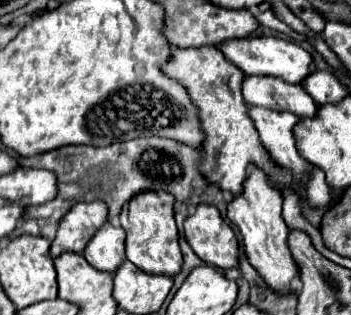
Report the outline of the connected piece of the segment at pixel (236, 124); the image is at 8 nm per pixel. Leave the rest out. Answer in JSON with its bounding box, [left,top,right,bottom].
[164,46,296,194]

